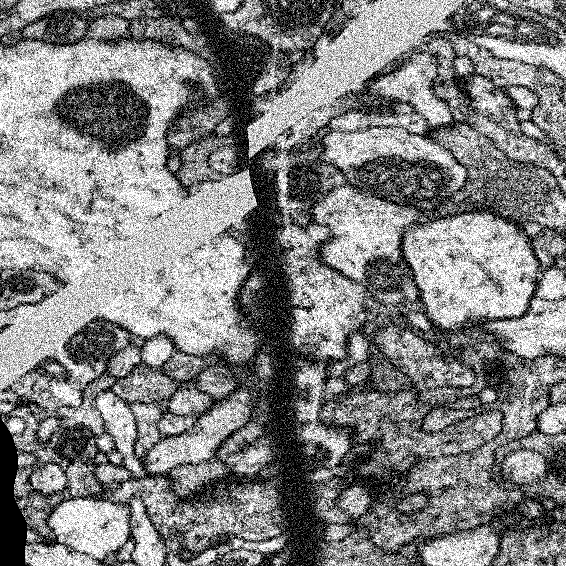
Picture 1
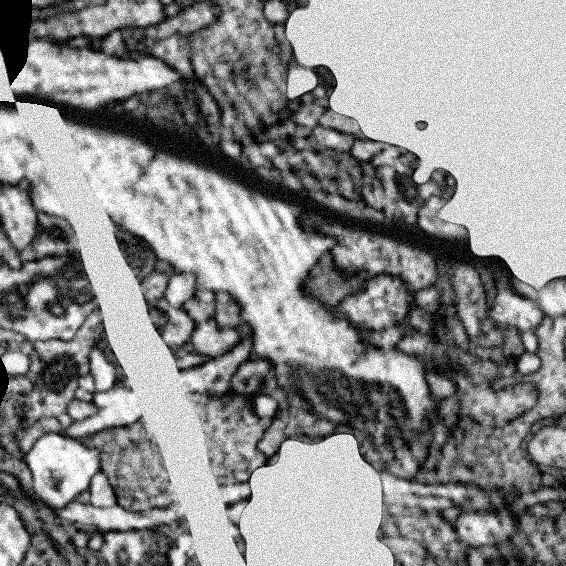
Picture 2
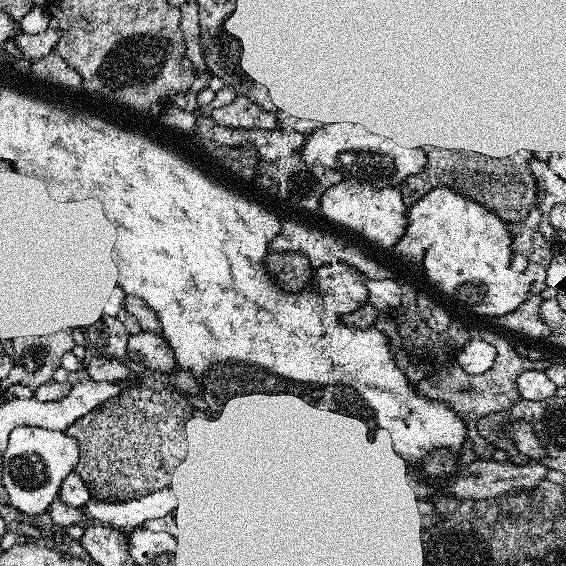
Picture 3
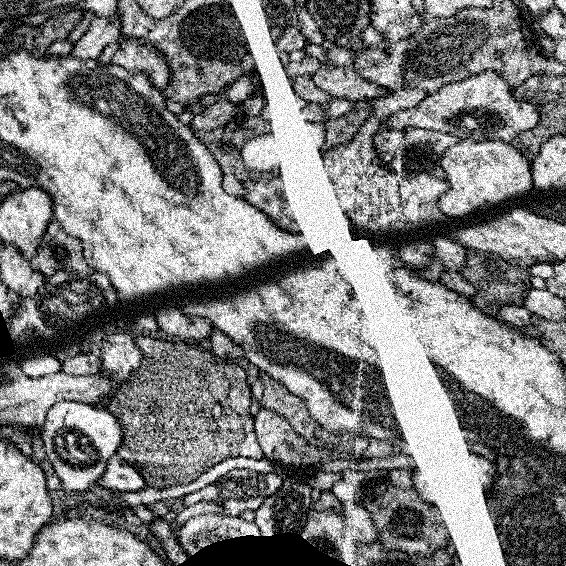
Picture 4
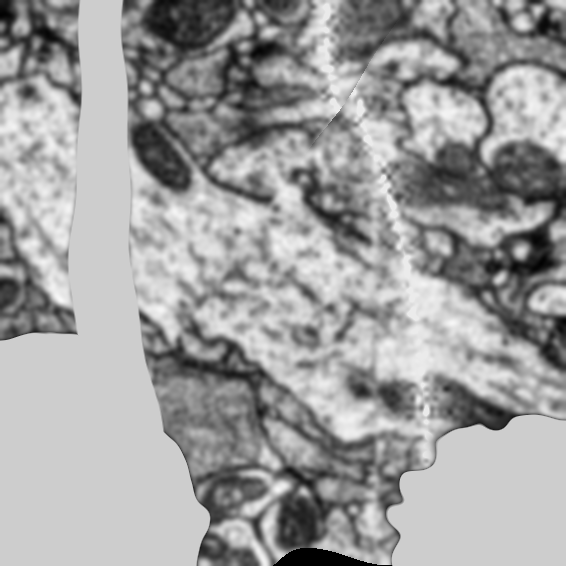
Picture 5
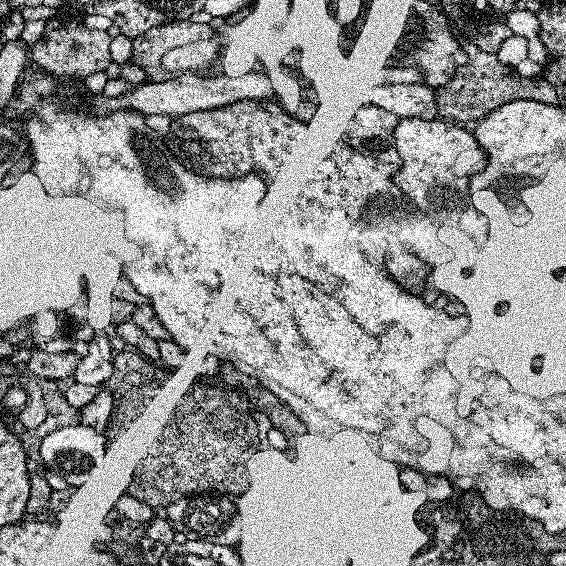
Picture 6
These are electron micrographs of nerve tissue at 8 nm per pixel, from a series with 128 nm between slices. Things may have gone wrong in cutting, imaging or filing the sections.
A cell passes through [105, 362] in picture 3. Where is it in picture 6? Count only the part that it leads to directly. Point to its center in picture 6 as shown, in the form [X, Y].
[96, 415]

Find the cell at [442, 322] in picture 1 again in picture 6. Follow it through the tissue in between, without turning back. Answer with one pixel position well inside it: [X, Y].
[538, 154]

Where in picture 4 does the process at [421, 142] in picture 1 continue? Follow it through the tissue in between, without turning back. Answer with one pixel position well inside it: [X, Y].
[479, 108]

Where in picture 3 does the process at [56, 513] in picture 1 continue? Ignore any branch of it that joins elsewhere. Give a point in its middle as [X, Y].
[37, 461]

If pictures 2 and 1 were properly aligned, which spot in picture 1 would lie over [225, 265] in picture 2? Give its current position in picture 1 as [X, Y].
[191, 341]

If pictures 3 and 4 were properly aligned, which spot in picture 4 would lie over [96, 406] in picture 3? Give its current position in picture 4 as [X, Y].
[129, 377]

